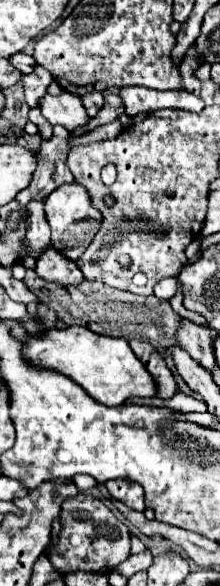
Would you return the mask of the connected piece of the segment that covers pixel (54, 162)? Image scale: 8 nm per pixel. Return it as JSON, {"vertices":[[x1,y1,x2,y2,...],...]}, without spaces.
{"vertices":[[55,127,53,137,49,141,43,141,39,147,39,163,37,173,23,193,17,195,17,201,25,206,33,199,45,199,51,191,55,191,63,183,71,183,69,167,65,163,65,157,61,157,61,145,67,145,67,137,61,139,63,129]]}

